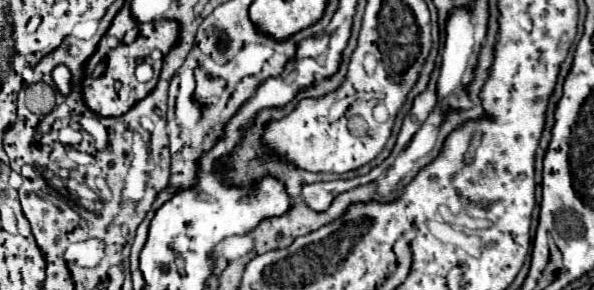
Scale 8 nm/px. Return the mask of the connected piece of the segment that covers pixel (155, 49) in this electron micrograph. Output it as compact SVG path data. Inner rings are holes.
M153 21L153 23L141 23L137 25L139 29L139 35L133 43L125 45L123 41L119 41L113 49L97 49L85 63L85 79L81 83L81 95L83 95L83 101L85 105L101 115L101 117L119 117L123 113L127 113L137 101L141 101L143 97L147 97L153 87L157 85L157 79L159 79L159 71L161 71L161 65L163 65L163 57L165 53L177 43L177 23L175 21ZM99 63L105 63L105 73L97 79L91 77L91 67L99 65ZM139 63L149 63L155 71L153 79L147 81L147 83L139 83L135 79L135 67Z

